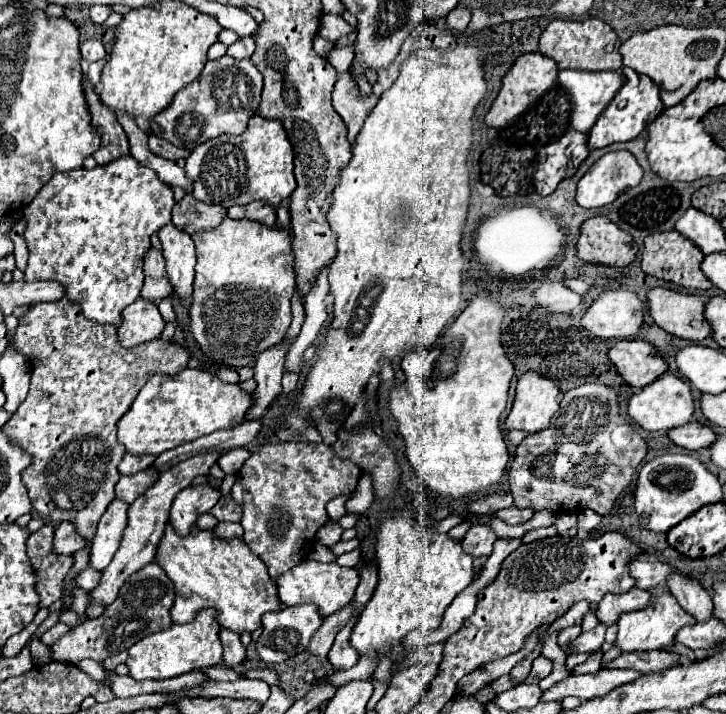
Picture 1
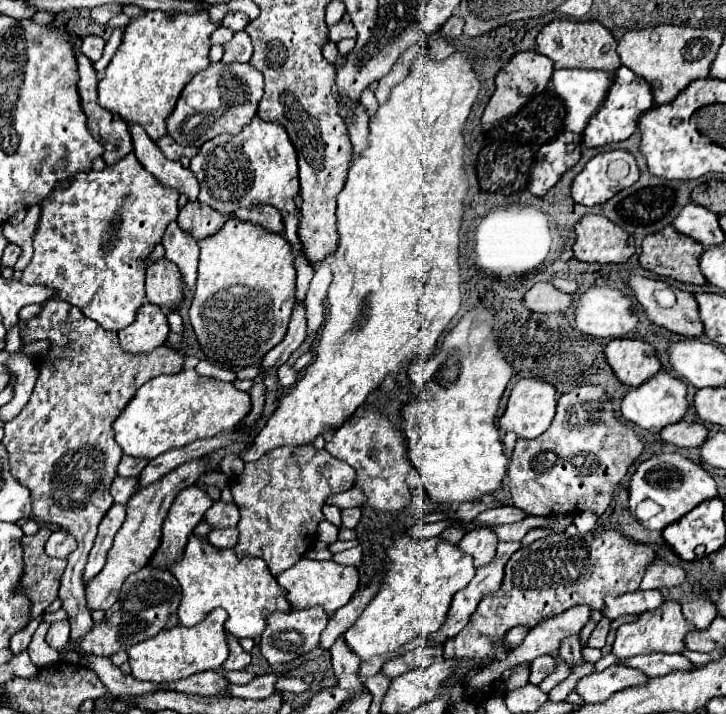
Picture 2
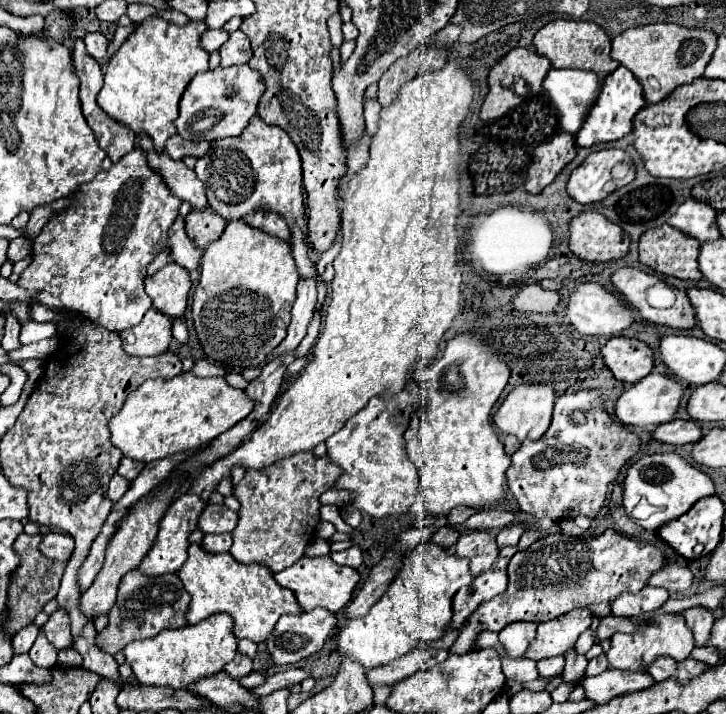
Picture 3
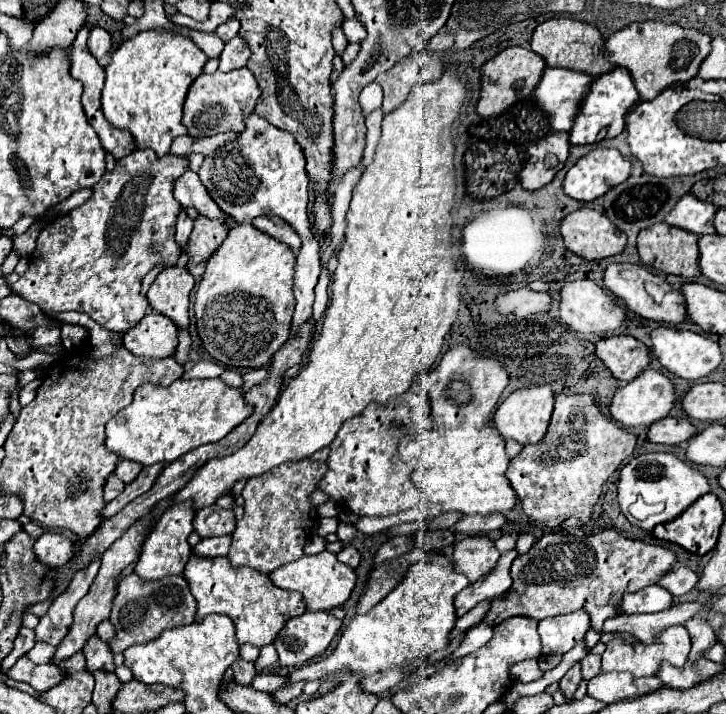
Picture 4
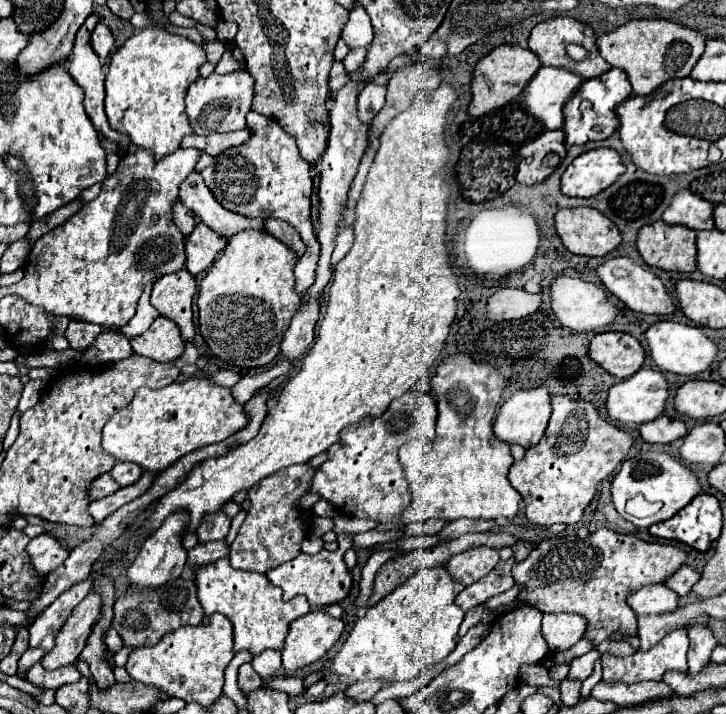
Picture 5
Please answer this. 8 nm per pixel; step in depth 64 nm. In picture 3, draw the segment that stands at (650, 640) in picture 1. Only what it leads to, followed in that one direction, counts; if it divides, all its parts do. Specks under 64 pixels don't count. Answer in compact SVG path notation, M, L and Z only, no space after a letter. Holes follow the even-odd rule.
M662 614L662 616L654 616L648 620L648 628L644 628L644 632L632 632L632 634L614 634L610 638L612 648L606 654L610 660L610 668L620 668L620 670L636 670L636 672L644 672L644 666L650 664L652 660L656 660L658 656L670 656L674 660L684 660L688 658L690 650L694 648L694 636L692 630L688 630L688 626L684 624L684 618L680 618L678 614Z

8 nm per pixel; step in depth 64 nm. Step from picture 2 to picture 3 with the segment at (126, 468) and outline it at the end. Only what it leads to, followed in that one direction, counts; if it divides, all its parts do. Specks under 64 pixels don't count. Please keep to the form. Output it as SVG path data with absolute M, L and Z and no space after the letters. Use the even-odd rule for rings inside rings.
M122 458L122 460L120 460L120 466L118 466L118 474L132 482L132 480L140 474L140 470L142 470L142 468L144 468L144 464L140 464L140 462L136 462L136 460Z

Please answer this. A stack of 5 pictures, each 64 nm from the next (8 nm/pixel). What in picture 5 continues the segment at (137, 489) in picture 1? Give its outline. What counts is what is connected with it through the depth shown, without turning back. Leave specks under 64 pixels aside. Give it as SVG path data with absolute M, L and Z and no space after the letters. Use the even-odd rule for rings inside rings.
M104 474L98 480L94 480L94 484L90 488L90 496L92 498L104 498L104 496L110 496L112 492L116 492L118 488L120 486L116 484L116 480L112 480L110 474Z

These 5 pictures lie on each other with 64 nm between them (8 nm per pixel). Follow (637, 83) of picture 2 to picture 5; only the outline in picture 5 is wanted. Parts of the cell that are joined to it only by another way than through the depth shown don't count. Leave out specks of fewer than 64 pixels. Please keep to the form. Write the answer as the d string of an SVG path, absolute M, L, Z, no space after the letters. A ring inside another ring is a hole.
M612 68L602 76L586 80L576 92L576 96L572 96L564 108L566 144L586 144L590 140L610 138L614 132L618 132L616 108L630 96L632 96L632 86L622 68Z

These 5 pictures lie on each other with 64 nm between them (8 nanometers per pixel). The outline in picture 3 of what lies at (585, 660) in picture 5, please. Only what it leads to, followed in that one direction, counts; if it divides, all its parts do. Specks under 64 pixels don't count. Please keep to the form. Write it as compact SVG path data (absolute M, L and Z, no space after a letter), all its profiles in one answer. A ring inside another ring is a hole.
M602 654L602 656L598 656L598 658L594 658L594 660L590 660L590 662L588 662L586 676L596 676L596 674L604 672L606 668L608 668L608 658Z

